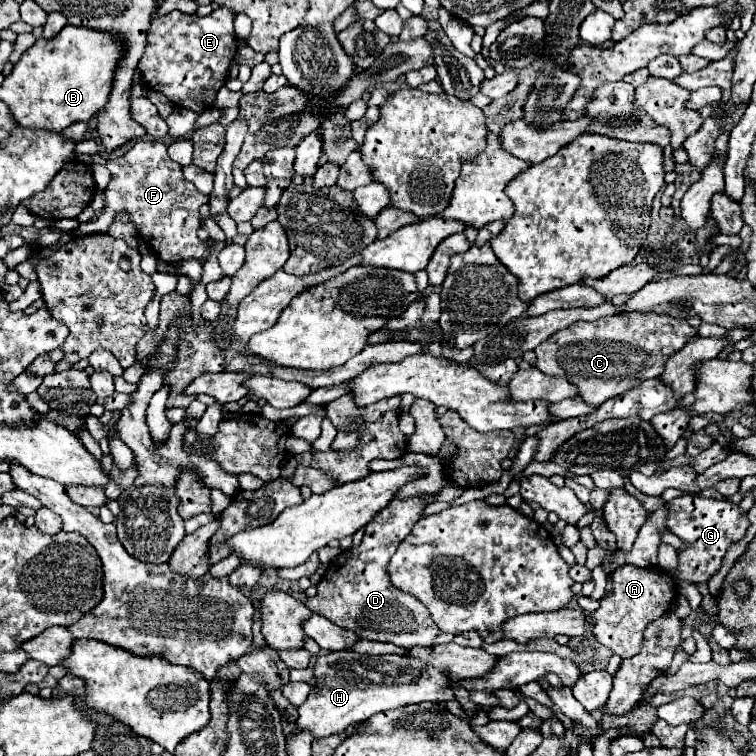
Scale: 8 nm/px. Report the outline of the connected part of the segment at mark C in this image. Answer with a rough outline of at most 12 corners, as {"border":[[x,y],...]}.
{"border":[[668,314],[574,322],[536,366],[600,406],[646,378],[696,328]]}

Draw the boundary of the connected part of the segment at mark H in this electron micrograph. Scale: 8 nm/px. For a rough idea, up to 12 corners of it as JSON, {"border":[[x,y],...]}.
{"border":[[320,652],[300,730],[324,738],[376,712],[454,700],[418,658]]}

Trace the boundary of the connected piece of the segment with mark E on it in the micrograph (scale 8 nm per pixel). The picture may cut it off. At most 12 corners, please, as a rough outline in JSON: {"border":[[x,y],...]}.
{"border":[[232,10],[154,16],[138,70],[202,114],[236,56]]}

